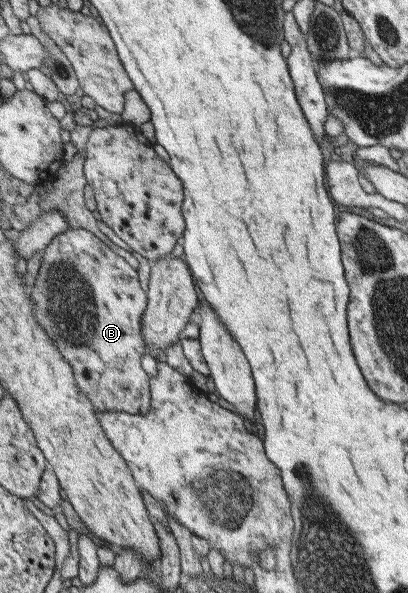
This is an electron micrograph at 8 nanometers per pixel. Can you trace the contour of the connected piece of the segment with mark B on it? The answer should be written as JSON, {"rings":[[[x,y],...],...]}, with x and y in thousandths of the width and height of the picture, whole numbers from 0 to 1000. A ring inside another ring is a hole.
{"rings":[[[167,384],[135,398],[103,425],[91,467],[69,496],[93,543],[115,550],[115,563],[145,577],[145,590],[164,597],[174,621],[184,617],[184,641],[194,644],[194,654],[213,664],[233,691],[353,700],[365,690],[368,661],[360,658],[360,631],[341,617],[346,597],[355,594],[343,550],[355,523],[355,492],[341,486],[331,455],[206,384]]]}

